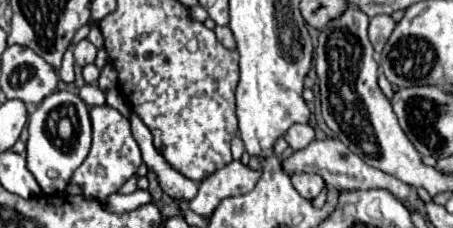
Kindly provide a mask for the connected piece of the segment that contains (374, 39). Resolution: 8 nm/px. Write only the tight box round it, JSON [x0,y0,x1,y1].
[370,16,396,52]

